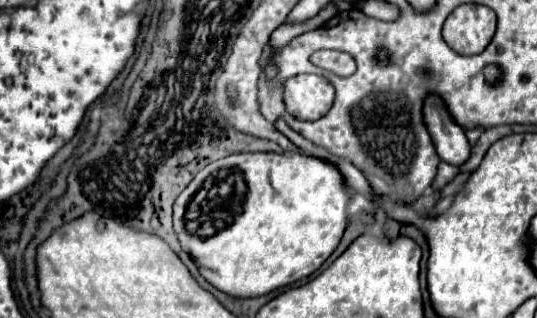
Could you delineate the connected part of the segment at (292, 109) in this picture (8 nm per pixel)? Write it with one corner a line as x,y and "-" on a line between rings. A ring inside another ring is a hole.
303,74
287,80
287,112
299,120
319,120
329,112
335,100
335,88
323,76

